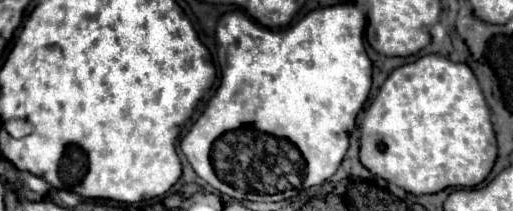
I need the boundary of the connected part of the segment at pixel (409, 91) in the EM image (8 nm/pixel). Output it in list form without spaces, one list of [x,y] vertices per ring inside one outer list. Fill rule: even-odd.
[[[429,54],[395,68],[361,122],[361,164],[409,194],[435,194],[449,186],[481,184],[497,158],[489,106],[473,70]]]

